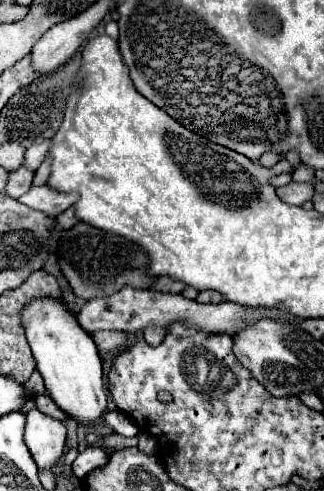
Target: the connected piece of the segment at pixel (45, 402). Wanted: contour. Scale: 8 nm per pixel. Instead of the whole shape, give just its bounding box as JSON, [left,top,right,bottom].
[35,395,69,421]

